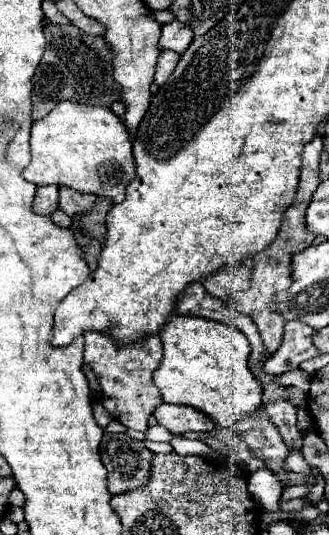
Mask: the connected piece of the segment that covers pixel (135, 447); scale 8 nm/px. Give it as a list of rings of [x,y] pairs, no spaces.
[[[105,433],[99,453],[109,471],[107,485],[111,495],[137,489],[149,479],[151,451],[141,441],[135,441],[125,433]]]

